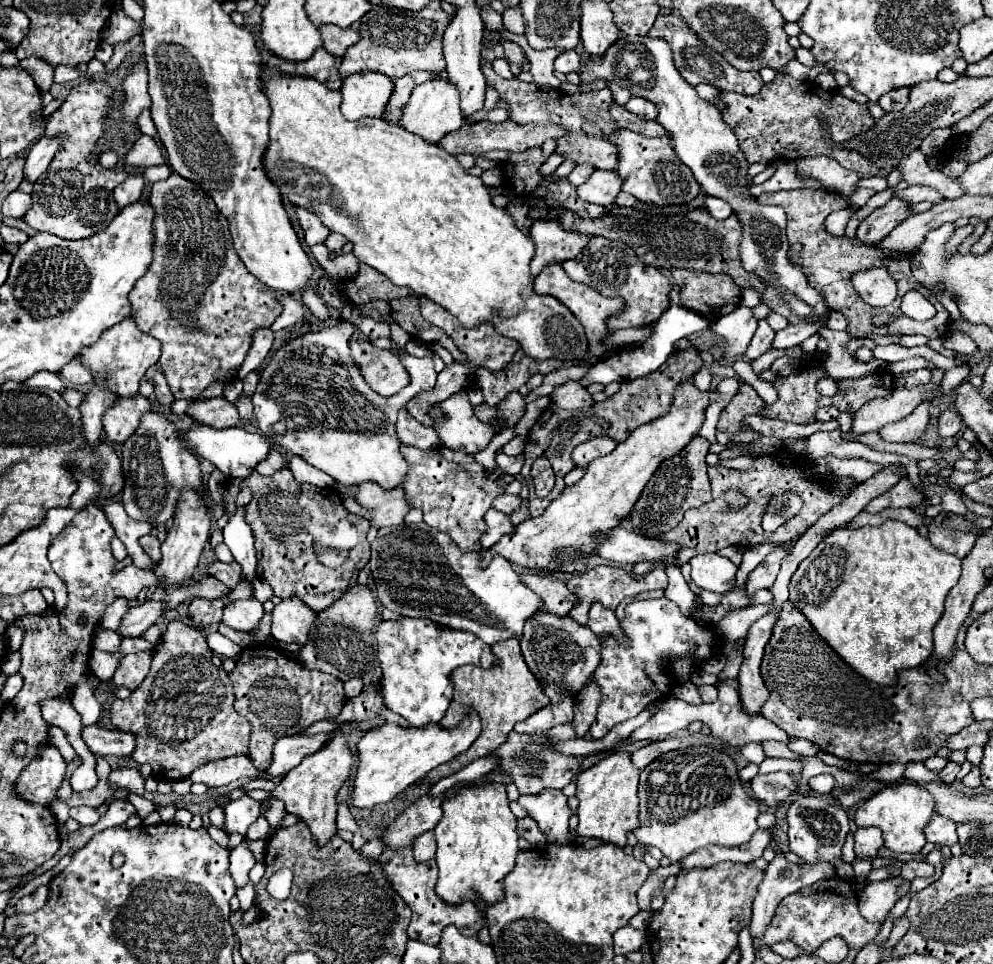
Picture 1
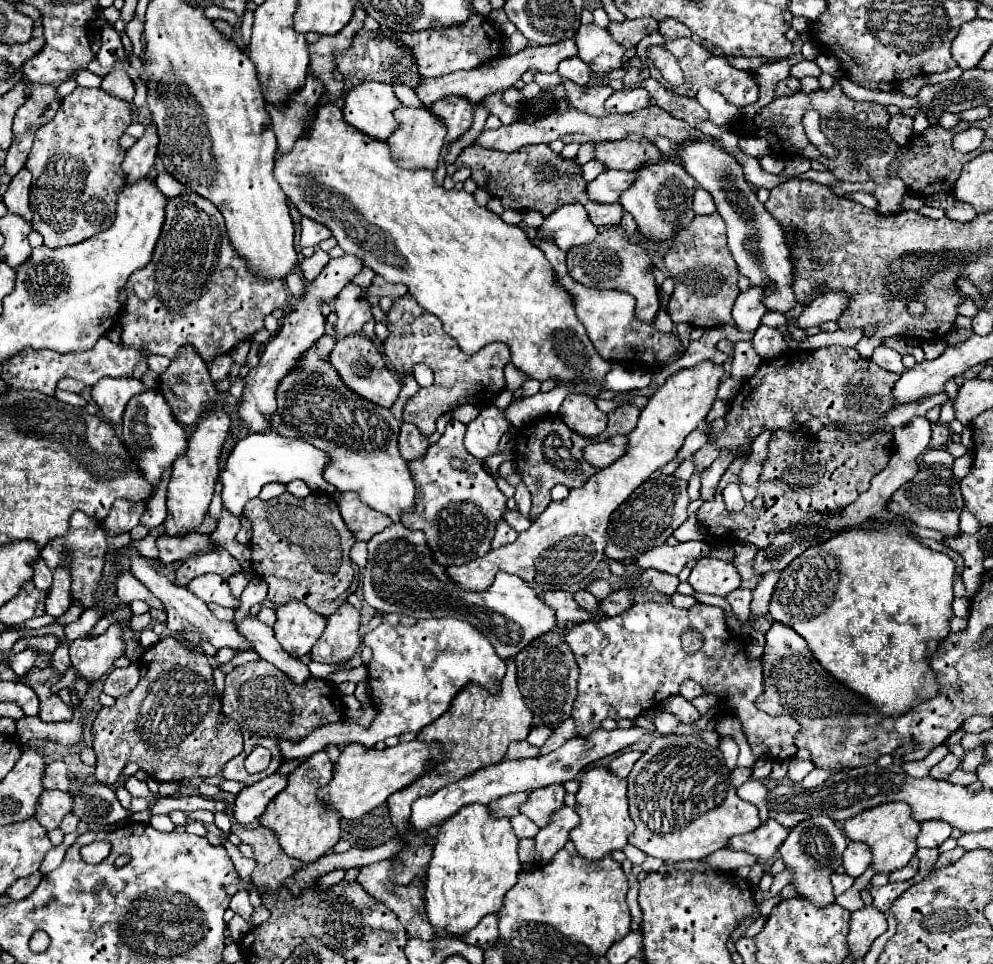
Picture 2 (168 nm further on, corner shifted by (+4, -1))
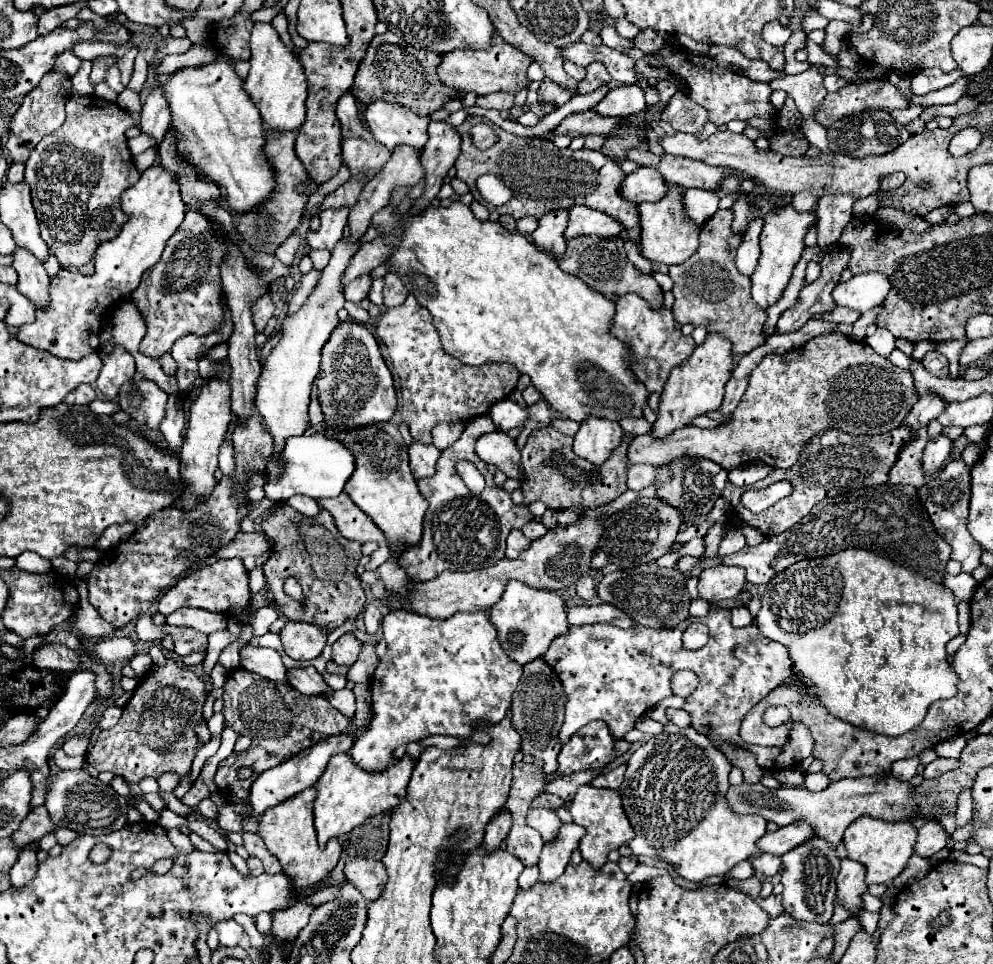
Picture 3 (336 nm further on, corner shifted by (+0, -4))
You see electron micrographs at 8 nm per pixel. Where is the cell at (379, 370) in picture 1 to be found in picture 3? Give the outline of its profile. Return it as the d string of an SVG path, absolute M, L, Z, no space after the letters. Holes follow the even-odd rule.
M341 322L321 350L321 368L315 378L319 390L319 404L327 424L333 430L355 430L389 422L397 410L397 396L393 376L385 366L375 336L359 322ZM337 418L337 420L333 420Z

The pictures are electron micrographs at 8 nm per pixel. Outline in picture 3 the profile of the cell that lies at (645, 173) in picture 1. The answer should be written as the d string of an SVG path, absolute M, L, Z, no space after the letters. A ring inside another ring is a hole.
M669 186L669 192L663 200L659 202L643 202L639 204L639 214L641 214L641 254L651 260L651 262L661 262L667 266L681 264L687 258L691 258L697 248L699 248L699 228L691 224L691 220L683 218L683 206L681 206L681 196L683 190L679 186Z

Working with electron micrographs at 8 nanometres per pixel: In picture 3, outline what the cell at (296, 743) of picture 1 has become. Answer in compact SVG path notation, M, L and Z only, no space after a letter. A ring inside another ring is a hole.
M395 610L383 618L383 638L389 650L381 658L371 682L373 720L369 730L351 748L351 758L357 766L367 772L383 772L393 764L397 746L419 742L433 734L455 736L475 744L491 742L483 726L493 726L507 716L523 668L501 648L497 628L487 612L457 612L447 620L435 620L407 610Z

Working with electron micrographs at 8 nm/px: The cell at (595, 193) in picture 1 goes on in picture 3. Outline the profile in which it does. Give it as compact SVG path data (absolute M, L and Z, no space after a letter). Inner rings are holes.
M639 168L637 172L625 178L621 194L625 196L625 200L641 204L661 200L667 194L667 190L669 188L661 172L657 172L655 168Z

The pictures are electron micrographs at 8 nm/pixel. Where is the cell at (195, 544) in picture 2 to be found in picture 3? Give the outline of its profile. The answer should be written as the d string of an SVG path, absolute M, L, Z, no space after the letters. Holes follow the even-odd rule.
M239 532L231 544L223 546L219 552L215 552L215 558L245 558L245 556L261 556L265 552L271 552L273 546L265 534L245 534Z

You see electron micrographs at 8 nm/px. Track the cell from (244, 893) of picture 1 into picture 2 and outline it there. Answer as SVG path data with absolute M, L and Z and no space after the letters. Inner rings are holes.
M235 915L229 923L227 923L227 927L229 927L229 931L231 931L231 937L235 939L235 941L239 941L243 935L247 935L249 933L249 925L245 923L245 919L243 917L239 917L239 915Z

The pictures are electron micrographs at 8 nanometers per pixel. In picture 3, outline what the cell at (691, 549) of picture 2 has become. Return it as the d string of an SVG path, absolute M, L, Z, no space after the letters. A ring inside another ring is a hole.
M883 484L873 488L857 488L815 504L815 508L791 530L765 538L759 546L745 546L741 552L723 556L725 564L735 564L747 570L747 582L767 584L771 576L783 572L791 564L805 558L819 558L843 552L847 548L865 548L877 552L937 584L945 580L945 564L949 562L951 546L935 532L925 506L919 500L917 488L909 484Z

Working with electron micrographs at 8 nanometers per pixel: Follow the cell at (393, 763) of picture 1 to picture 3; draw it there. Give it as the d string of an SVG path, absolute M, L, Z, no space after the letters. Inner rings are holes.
M349 754L331 756L325 772L315 784L317 796L313 802L313 818L319 846L325 848L329 838L339 838L343 834L349 834L353 828L361 826L367 818L399 806L405 800L405 790L413 772L413 764L415 764L413 758L403 756L401 760L395 760L389 770L373 774L359 768Z

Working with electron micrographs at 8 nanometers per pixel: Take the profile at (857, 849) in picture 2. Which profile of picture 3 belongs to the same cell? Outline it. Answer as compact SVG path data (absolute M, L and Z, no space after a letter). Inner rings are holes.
M843 858L841 860L841 870L837 874L837 892L835 892L835 902L841 904L847 912L849 918L855 918L863 910L863 900L861 896L867 892L865 884L865 868L863 864Z

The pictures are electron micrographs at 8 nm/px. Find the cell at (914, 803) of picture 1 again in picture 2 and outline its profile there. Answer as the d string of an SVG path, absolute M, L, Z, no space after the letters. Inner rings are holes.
M883 803L871 809L857 813L855 817L843 823L843 831L851 841L863 841L871 847L873 863L879 873L891 873L909 863L909 859L917 853L917 835L919 835L919 821L911 817L911 807L905 803Z

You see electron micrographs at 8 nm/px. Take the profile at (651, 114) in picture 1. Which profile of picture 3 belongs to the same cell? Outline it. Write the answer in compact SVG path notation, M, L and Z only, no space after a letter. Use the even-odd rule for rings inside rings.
M619 86L607 92L607 96L595 106L595 112L601 116L627 116L643 110L645 106L645 94L641 86Z

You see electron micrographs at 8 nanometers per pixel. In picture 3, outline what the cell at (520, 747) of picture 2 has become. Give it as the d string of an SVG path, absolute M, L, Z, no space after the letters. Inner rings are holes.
M501 812L499 816L495 816L495 820L485 830L485 838L483 838L483 850L485 852L493 852L499 848L503 838L507 838L507 834L509 834L511 822L513 822L511 814L507 814L507 812Z

